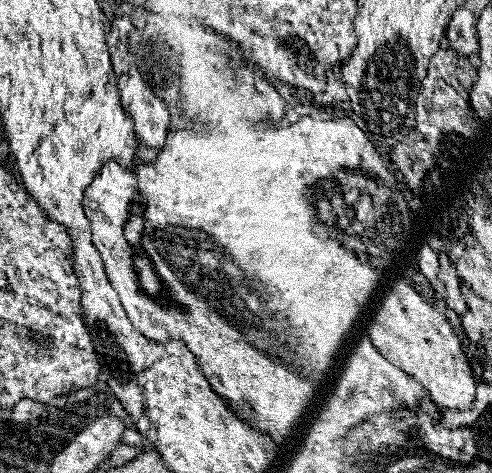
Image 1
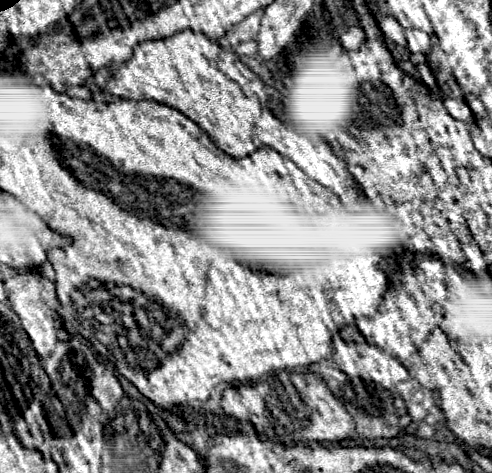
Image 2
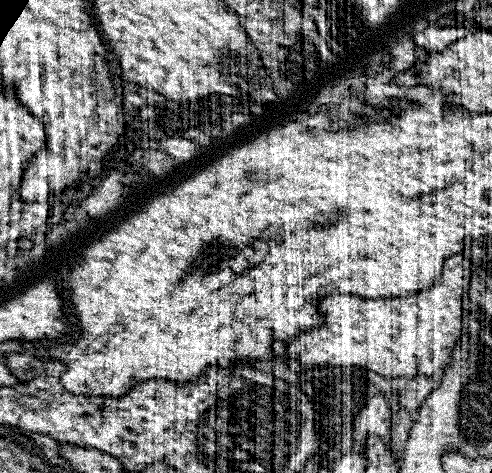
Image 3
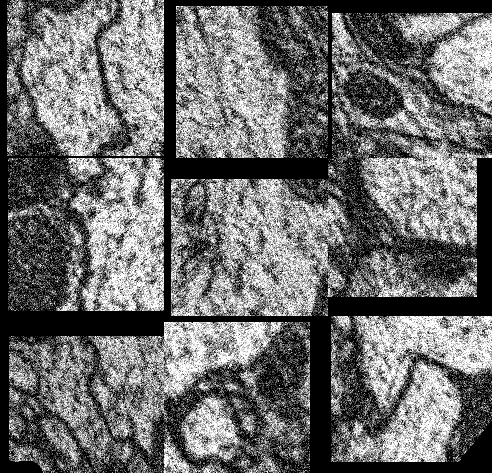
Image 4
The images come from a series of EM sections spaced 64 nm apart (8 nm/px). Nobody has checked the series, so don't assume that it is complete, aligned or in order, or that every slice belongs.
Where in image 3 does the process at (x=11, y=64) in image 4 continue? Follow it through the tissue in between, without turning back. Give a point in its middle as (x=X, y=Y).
(x=412, y=398)

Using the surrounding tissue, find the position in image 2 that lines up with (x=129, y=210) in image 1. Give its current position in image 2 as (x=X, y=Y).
(x=331, y=274)

